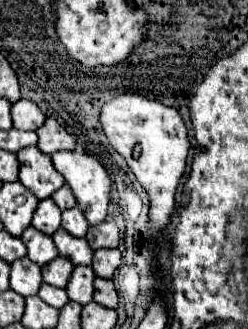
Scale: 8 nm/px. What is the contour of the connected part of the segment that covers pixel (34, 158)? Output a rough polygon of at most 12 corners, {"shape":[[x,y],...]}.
{"shape":[[37,147],[17,153],[19,183],[47,199],[65,179]]}

